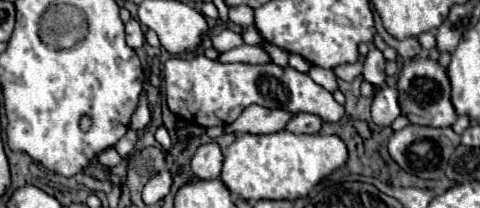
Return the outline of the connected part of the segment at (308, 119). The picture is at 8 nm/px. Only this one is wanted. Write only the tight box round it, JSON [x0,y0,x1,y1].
[287,113,323,133]

